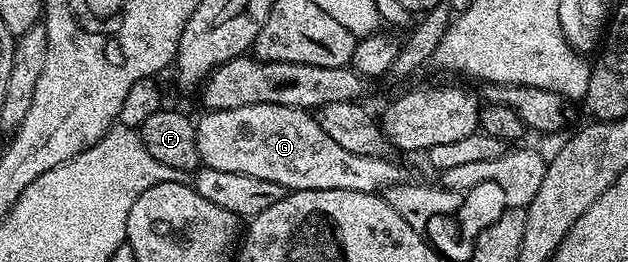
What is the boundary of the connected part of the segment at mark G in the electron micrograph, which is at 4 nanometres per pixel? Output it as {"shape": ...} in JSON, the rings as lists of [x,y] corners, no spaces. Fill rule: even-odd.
{"shape":[[[256,104],[255,106],[235,106],[235,110],[205,110],[201,117],[196,117],[195,142],[199,150],[201,164],[215,170],[231,170],[231,174],[251,174],[251,178],[267,178],[267,182],[275,182],[287,190],[298,192],[299,190],[355,190],[356,192],[384,193],[386,188],[393,188],[396,184],[406,183],[407,176],[399,165],[391,158],[384,156],[368,156],[367,154],[351,154],[351,150],[343,150],[339,142],[335,142],[323,131],[320,119],[310,114],[304,108],[292,108],[291,106],[271,106],[270,104]]]}

